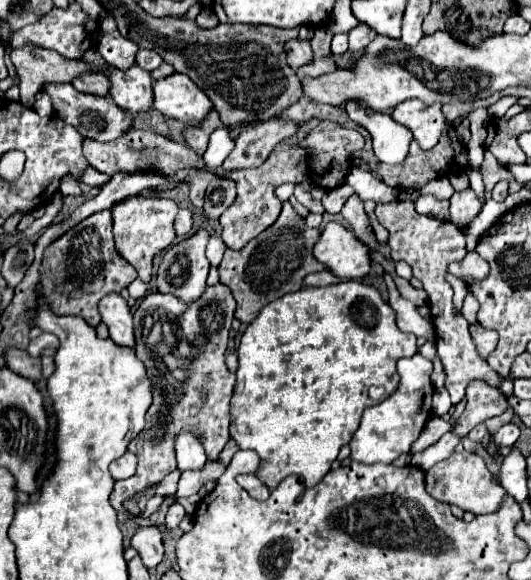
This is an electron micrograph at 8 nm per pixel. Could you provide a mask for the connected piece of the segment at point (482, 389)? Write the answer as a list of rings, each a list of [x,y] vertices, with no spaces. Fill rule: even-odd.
[[[474,379],[468,385],[466,397],[468,397],[468,405],[464,413],[460,415],[460,419],[456,419],[452,429],[452,433],[458,435],[460,439],[466,437],[470,429],[474,429],[478,423],[484,423],[490,417],[502,415],[508,407],[504,393],[496,387],[490,387],[486,381],[480,381],[480,379]]]

